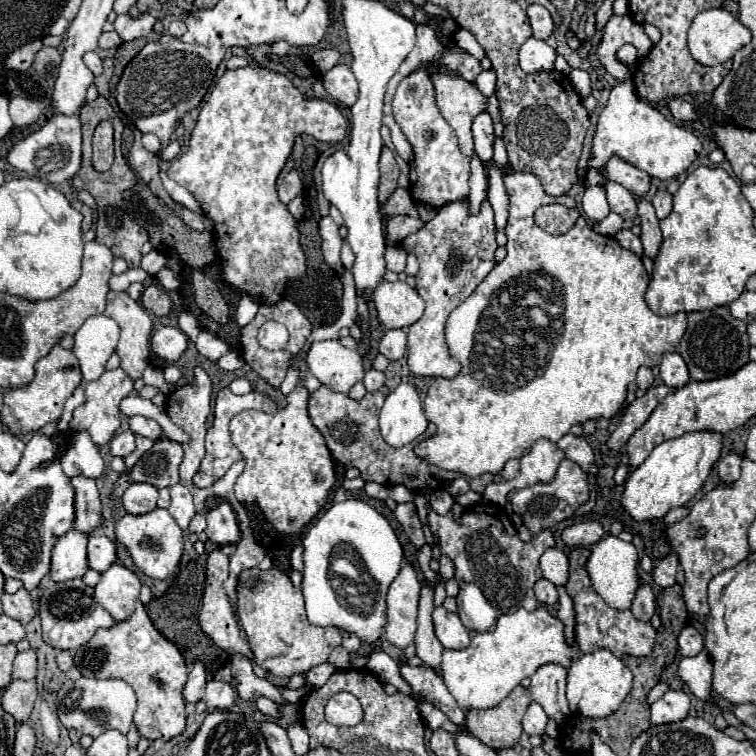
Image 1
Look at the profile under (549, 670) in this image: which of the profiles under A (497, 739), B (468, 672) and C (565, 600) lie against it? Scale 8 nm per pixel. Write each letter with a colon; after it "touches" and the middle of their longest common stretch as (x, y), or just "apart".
A: touches (530, 692)
B: touches (548, 663)
C: apart

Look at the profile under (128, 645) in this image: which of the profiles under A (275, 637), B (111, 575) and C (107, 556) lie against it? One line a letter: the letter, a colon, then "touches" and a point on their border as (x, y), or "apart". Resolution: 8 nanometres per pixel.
A: apart
B: touches (130, 614)
C: apart

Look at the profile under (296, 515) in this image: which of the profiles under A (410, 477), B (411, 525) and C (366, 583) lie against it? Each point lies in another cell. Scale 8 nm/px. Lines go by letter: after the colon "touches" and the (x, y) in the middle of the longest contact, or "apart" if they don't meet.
A: touches (318, 430)
B: apart
C: touches (309, 524)

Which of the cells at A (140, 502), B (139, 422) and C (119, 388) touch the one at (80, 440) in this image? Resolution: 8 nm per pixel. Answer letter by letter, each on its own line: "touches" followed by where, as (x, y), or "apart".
A: apart
B: apart
C: touches (88, 433)

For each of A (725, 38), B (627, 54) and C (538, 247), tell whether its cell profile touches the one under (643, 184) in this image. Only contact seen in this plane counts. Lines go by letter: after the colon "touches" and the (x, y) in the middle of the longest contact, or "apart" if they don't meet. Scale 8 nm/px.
A: apart
B: apart
C: apart

